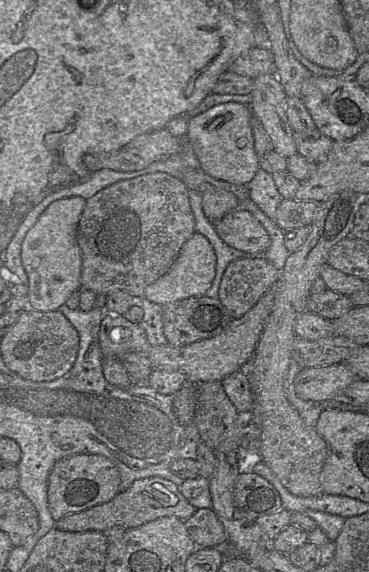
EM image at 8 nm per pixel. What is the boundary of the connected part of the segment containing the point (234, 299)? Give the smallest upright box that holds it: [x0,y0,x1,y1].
[217,256,279,319]

